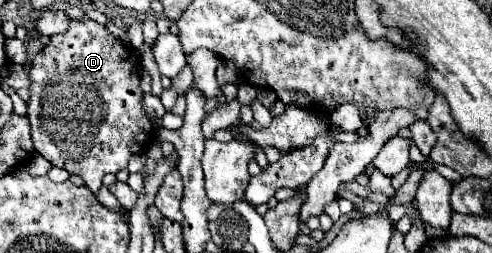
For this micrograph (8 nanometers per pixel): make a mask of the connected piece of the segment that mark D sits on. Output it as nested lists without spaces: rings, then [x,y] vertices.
[[[84,18],[84,20],[72,20],[70,22],[70,30],[66,34],[58,34],[58,36],[52,36],[50,38],[50,44],[46,44],[32,60],[32,66],[30,66],[30,80],[32,80],[32,86],[30,86],[30,102],[28,102],[28,120],[30,120],[30,126],[32,126],[32,142],[34,142],[34,148],[40,156],[44,156],[52,166],[58,166],[58,168],[66,168],[68,172],[72,174],[78,174],[80,178],[84,178],[86,186],[98,194],[100,186],[102,186],[102,178],[106,172],[118,172],[122,168],[128,166],[128,160],[132,158],[132,154],[138,154],[142,152],[146,146],[150,146],[150,140],[156,138],[156,128],[154,128],[154,120],[148,116],[148,112],[144,110],[142,106],[142,88],[140,88],[140,58],[136,56],[134,48],[132,46],[126,46],[122,44],[120,40],[116,40],[104,26],[96,24],[94,20],[90,18]]]

